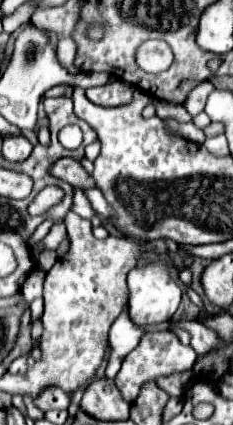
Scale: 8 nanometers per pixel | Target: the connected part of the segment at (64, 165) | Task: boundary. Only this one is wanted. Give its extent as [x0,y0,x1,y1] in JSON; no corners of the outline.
[50,157,94,189]

